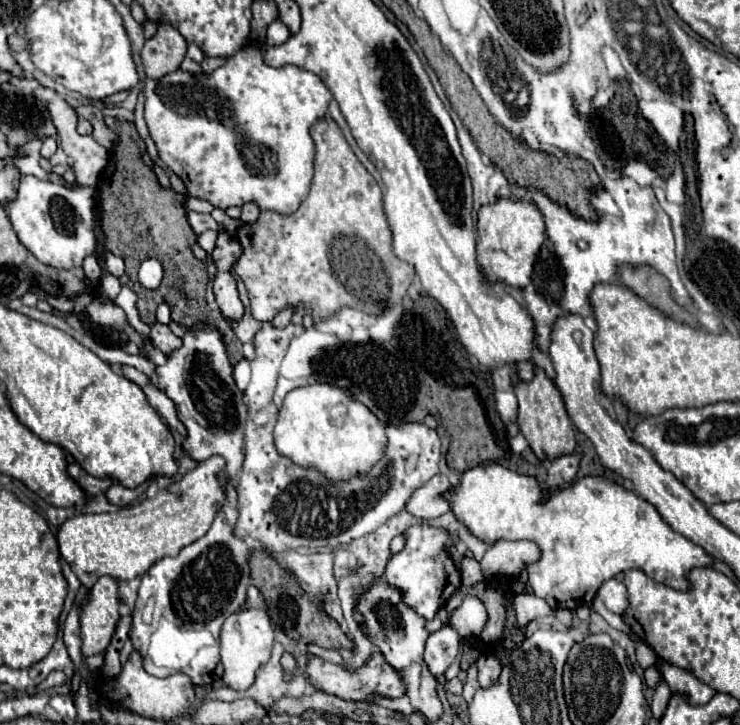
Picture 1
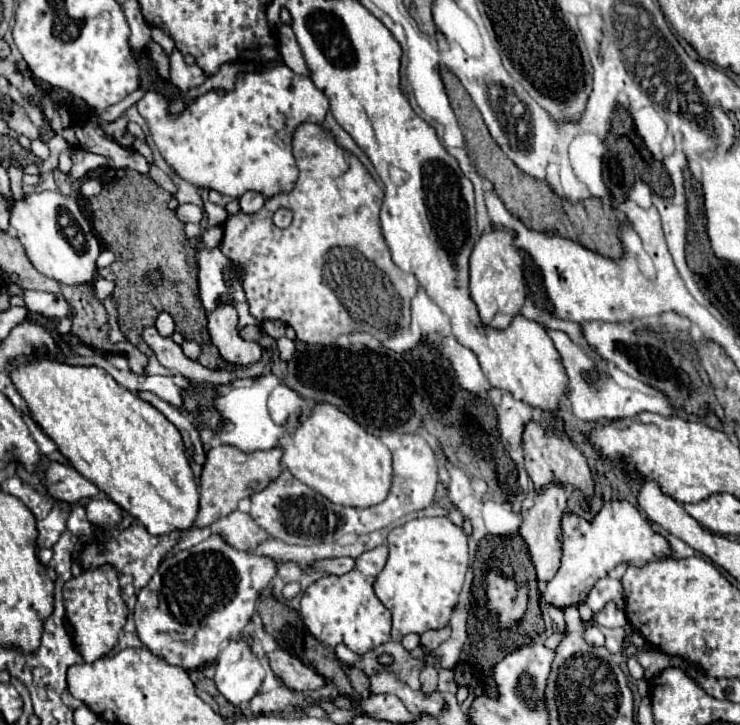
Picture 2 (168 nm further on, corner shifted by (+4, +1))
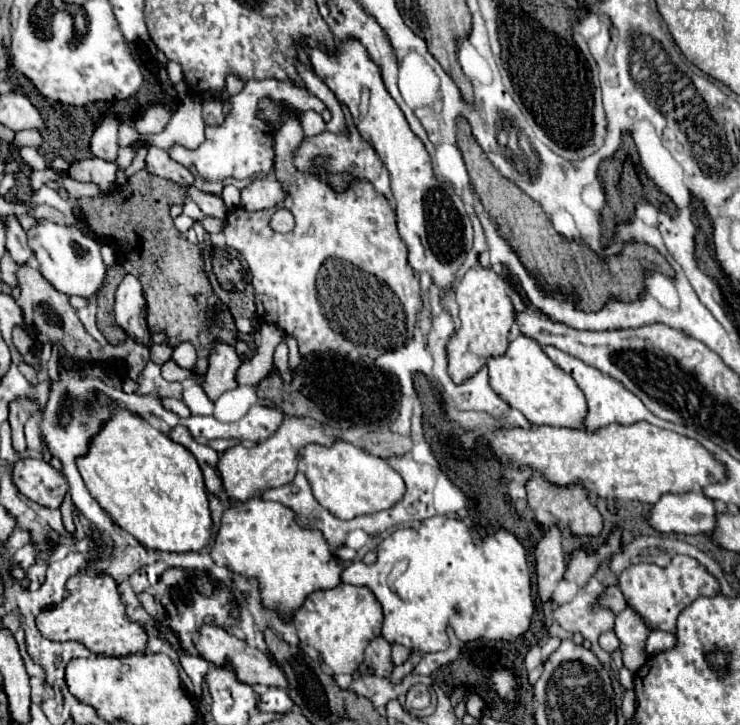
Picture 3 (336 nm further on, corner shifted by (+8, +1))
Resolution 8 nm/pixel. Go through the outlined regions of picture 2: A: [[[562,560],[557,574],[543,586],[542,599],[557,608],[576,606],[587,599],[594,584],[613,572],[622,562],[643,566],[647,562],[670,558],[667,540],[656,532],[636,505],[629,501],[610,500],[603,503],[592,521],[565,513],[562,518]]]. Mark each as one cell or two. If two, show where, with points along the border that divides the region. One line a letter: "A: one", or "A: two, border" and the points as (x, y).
A: one

